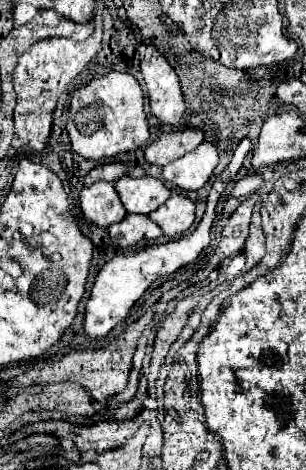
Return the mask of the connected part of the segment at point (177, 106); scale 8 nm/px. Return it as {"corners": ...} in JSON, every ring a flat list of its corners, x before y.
{"corners":[[139,45,141,73,149,91,153,115,169,125,179,125,185,113,185,101,179,77,155,45]]}

